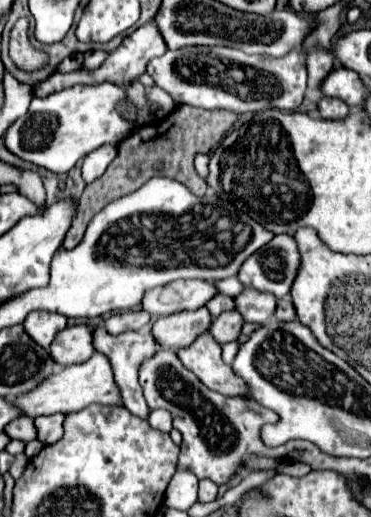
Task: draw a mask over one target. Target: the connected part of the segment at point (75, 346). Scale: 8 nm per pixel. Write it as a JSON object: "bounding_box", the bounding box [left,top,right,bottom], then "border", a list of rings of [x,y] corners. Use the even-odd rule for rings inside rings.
{"bounding_box":[51,324,95,366],"border":[[[79,324],[79,326],[61,330],[61,334],[57,334],[57,340],[53,340],[51,344],[53,360],[57,360],[57,364],[61,366],[81,364],[89,360],[95,354],[93,332],[95,328],[87,324]]]}

